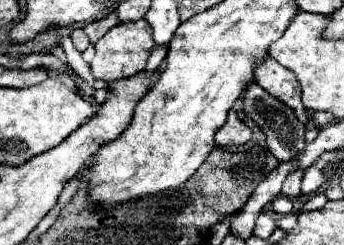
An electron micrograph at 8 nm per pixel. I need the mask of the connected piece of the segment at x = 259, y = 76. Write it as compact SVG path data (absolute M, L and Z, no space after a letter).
M267 55L261 63L255 65L253 75L265 91L287 103L301 123L309 121L309 113L301 103L301 89L297 85L297 77L289 69L285 69L275 59L271 59L271 55Z

